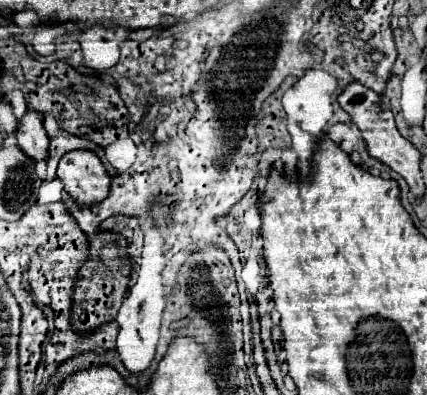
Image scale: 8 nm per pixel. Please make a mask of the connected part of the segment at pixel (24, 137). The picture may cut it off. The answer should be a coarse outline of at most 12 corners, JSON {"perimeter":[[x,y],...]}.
{"perimeter":[[28,110],[16,130],[18,148],[46,160],[50,138],[38,112]]}

